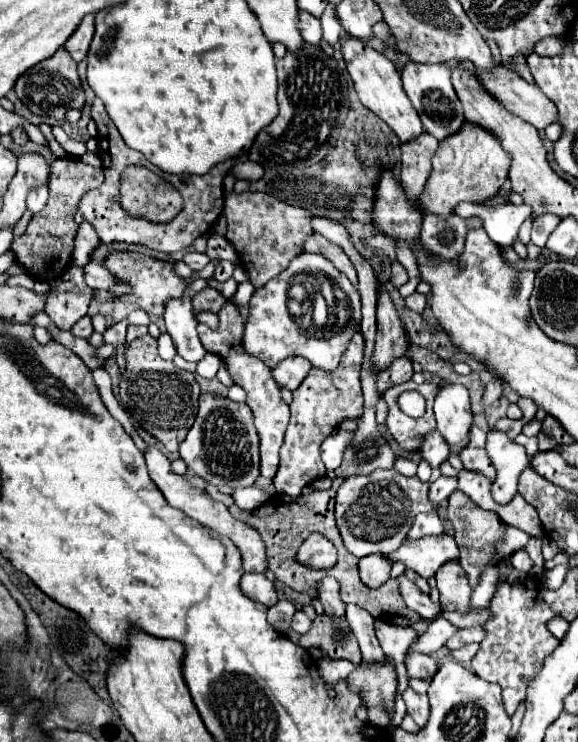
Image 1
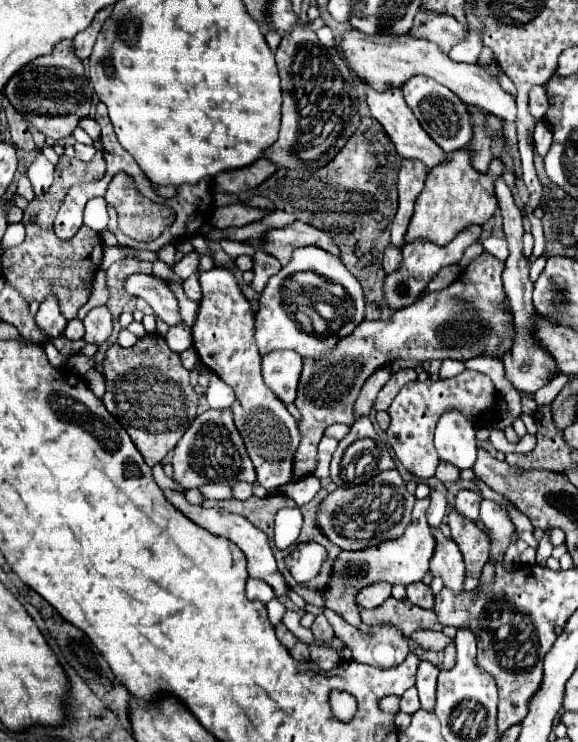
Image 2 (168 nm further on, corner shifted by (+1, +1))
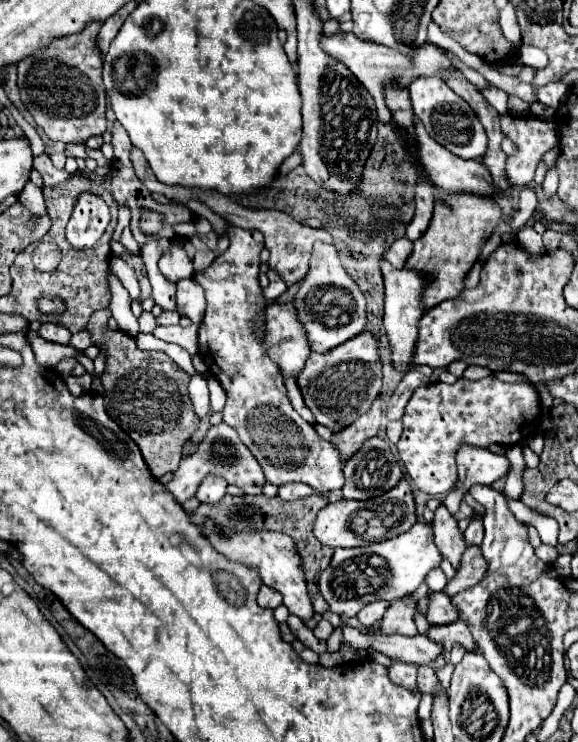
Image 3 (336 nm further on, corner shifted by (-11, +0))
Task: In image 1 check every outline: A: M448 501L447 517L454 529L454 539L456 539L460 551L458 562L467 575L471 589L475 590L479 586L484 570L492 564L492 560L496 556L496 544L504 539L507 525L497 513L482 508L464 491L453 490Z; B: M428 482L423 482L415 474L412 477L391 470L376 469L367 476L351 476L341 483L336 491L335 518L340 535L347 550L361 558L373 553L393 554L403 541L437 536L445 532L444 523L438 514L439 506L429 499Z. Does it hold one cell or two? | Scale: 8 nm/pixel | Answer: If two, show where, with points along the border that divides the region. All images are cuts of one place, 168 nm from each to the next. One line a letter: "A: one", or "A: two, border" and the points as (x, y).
A: one
B: two, border (437, 512), (419, 513), (406, 532), (406, 539)

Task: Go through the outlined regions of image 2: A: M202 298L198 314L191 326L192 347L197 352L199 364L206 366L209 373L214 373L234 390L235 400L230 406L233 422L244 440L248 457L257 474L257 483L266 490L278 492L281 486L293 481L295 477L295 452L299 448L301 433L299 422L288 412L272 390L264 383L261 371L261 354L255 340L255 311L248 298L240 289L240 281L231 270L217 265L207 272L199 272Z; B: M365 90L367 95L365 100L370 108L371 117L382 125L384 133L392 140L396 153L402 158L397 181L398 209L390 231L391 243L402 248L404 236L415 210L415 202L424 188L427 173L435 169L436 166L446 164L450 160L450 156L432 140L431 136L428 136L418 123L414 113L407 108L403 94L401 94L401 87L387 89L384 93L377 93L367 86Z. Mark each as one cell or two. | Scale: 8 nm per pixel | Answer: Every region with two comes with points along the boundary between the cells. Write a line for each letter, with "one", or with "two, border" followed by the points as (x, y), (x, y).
A: one
B: two, border (402, 159), (417, 160), (427, 172)

